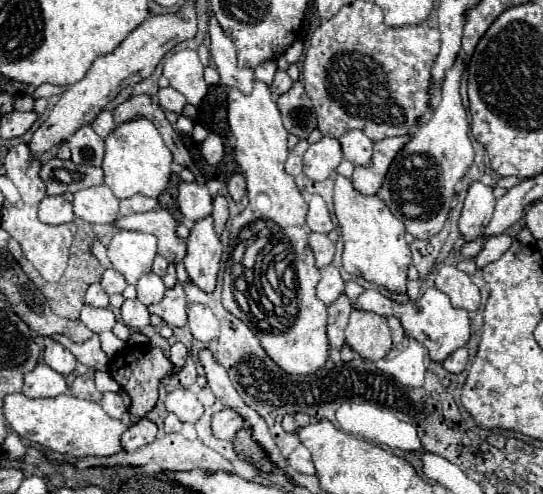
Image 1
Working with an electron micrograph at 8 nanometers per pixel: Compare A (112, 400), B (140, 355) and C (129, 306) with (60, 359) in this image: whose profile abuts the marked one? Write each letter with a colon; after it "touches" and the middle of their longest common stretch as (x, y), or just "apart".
A: apart
B: apart
C: apart

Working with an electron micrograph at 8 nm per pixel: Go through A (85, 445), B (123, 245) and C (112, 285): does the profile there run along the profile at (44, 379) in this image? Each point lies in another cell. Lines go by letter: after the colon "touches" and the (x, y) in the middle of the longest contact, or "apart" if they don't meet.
A: touches (43, 397)
B: apart
C: apart

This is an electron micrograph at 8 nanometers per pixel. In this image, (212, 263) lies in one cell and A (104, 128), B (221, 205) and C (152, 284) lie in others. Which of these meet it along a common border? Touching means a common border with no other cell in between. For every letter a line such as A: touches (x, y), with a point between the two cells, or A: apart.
A: apart
B: touches (213, 226)
C: apart

